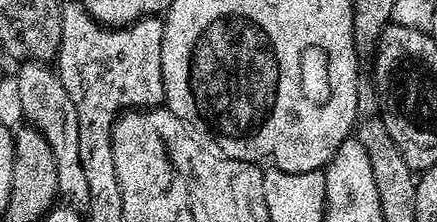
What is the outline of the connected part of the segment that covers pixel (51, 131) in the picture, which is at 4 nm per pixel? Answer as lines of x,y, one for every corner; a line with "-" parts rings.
26,61
18,71
18,103
29,126
34,127
48,141
52,157
56,157
58,195
75,195
78,201
88,197
88,180
84,178
84,165
80,165
80,129
76,125
76,105
60,81
57,70
42,61

